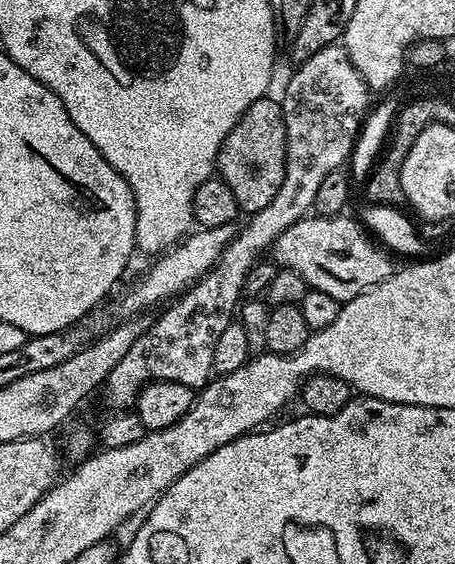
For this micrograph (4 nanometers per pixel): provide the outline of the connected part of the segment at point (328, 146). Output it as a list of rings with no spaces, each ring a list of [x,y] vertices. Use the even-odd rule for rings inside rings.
[[[340,45],[318,49],[318,53],[303,60],[297,67],[300,68],[289,77],[288,84],[284,87],[284,99],[282,98],[286,141],[288,142],[286,173],[282,177],[282,185],[274,201],[270,201],[266,209],[251,212],[247,216],[248,224],[237,230],[236,236],[230,241],[213,267],[188,287],[179,298],[169,302],[163,308],[165,311],[153,318],[150,329],[146,329],[146,333],[142,333],[142,337],[134,341],[133,347],[126,352],[126,357],[122,357],[118,365],[114,365],[114,373],[110,373],[106,384],[108,399],[116,406],[114,408],[131,408],[136,402],[137,394],[146,383],[174,381],[193,389],[199,389],[213,378],[214,345],[218,345],[218,336],[222,334],[222,329],[226,329],[226,325],[234,321],[234,316],[242,303],[246,273],[258,262],[256,251],[267,252],[273,241],[282,233],[286,233],[286,229],[290,229],[290,225],[305,218],[314,208],[314,197],[318,197],[318,188],[322,185],[322,180],[326,178],[326,173],[341,170],[349,162],[360,126],[370,110],[368,84],[364,82],[356,66],[348,60],[348,54]]]

